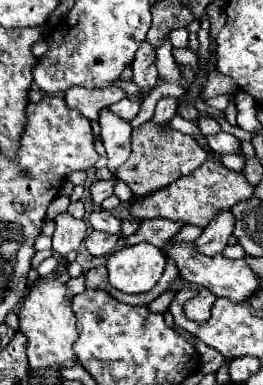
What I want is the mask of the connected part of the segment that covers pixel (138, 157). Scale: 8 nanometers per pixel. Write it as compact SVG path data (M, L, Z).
M162 97L156 105L154 117L132 133L132 155L118 169L118 177L132 189L134 197L144 197L144 195L150 195L158 189L168 187L176 179L190 175L206 159L206 151L190 135L182 135L178 131L174 131L174 133L160 131L160 125L170 121L176 115L176 109L177 100L175 98Z

